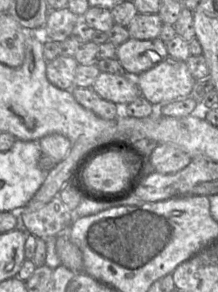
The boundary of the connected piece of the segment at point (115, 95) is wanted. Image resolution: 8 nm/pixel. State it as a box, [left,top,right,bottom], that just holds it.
[91,72,142,108]

